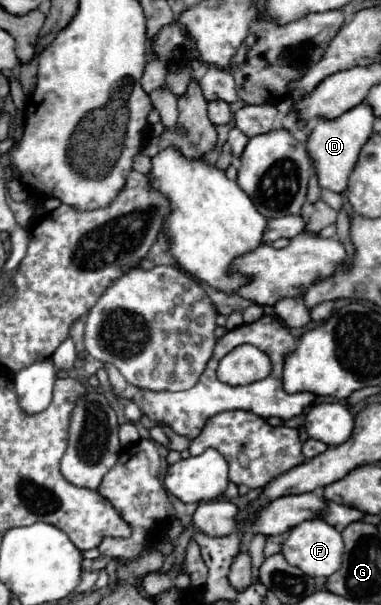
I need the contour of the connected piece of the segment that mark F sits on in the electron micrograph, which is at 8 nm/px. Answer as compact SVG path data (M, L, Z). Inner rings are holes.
M312 519L296 525L282 545L284 559L310 577L330 577L334 571L338 571L338 567L342 565L342 551L344 543L340 533L322 519Z

